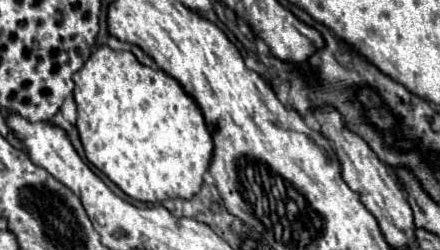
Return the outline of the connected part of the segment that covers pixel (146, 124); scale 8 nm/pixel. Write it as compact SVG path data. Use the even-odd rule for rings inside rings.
M109 46L93 50L83 68L73 76L73 98L79 110L77 130L87 160L101 170L117 188L139 202L159 204L167 198L189 200L203 186L203 174L209 170L213 140L203 122L203 114L177 80L159 68L143 66L131 52L113 52Z

